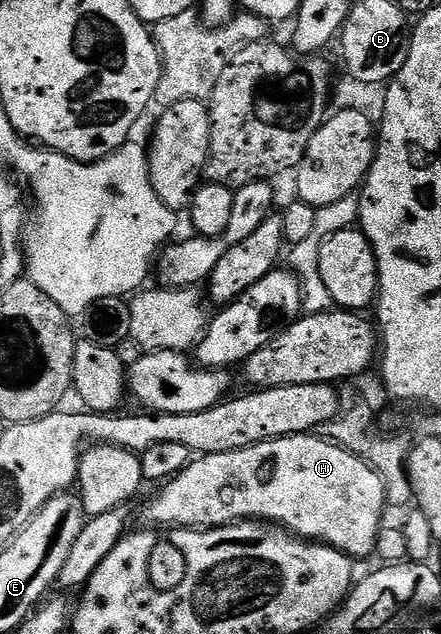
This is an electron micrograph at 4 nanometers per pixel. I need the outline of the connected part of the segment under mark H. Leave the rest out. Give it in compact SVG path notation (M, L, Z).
M317 434L304 436L280 436L243 450L227 454L198 455L190 459L188 466L164 485L154 500L145 504L146 525L169 524L179 528L222 528L224 524L236 524L239 520L272 522L286 532L310 542L329 544L350 558L374 555L373 547L379 530L383 527L381 511L386 511L385 482L374 471L347 449L329 438Z

